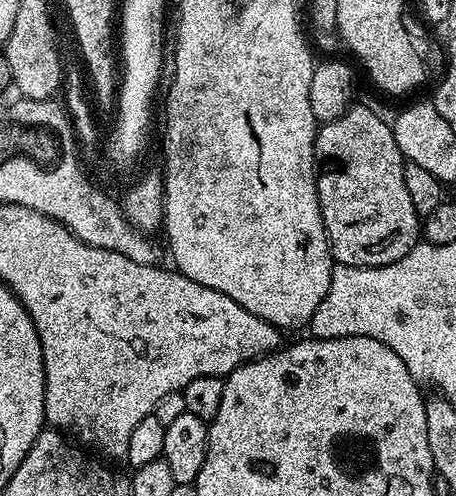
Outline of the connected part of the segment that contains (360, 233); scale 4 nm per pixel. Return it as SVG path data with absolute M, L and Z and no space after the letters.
M359 103L352 104L337 119L318 126L315 155L321 162L321 172L317 177L319 206L332 258L340 265L366 269L379 269L383 265L397 263L397 259L404 257L420 240L421 218L405 187L405 160L398 149L392 126L387 121L383 122L373 110Z

